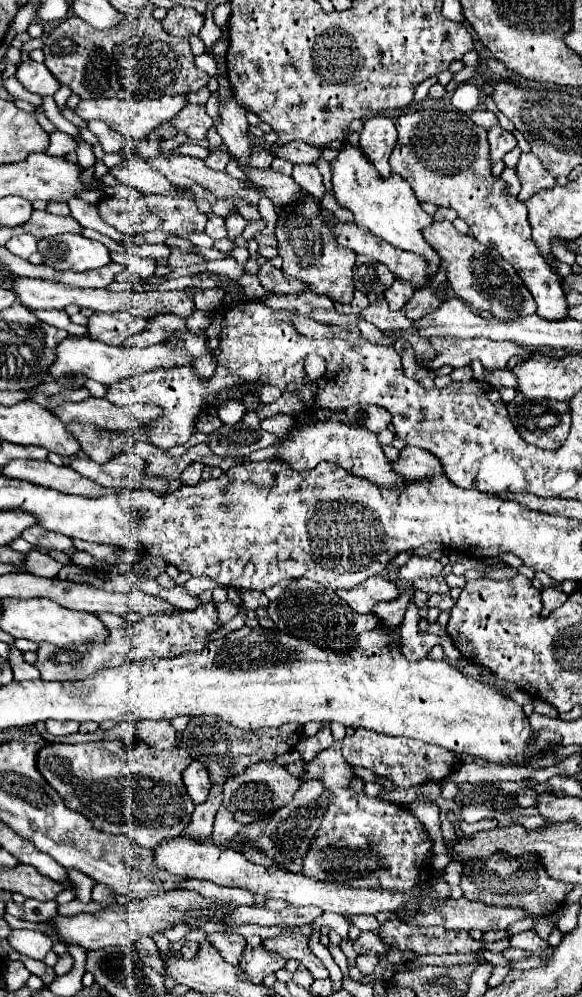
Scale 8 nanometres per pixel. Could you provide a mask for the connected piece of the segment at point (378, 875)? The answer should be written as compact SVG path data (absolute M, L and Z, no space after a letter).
M333 742L331 748L319 752L315 760L307 764L307 774L301 776L301 780L313 780L313 778L323 780L323 784L331 790L333 796L327 814L321 822L321 828L317 830L317 838L305 858L305 866L301 874L323 882L331 880L337 884L347 884L351 888L387 888L387 890L407 890L407 892L413 890L419 884L419 874L425 870L423 866L419 866L419 862L423 862L423 858L427 858L433 850L433 842L429 834L423 830L419 818L415 818L399 804L383 802L379 798L369 798L365 794L353 792L349 788L351 768L341 756L341 742Z

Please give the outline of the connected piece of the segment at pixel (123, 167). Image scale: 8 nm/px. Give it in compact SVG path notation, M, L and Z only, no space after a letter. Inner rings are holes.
M135 156L125 158L119 166L111 168L111 174L121 180L127 186L133 186L141 194L163 194L163 196L177 196L179 192L185 192L185 188L179 188L171 184L161 172L153 170L145 160L135 160Z

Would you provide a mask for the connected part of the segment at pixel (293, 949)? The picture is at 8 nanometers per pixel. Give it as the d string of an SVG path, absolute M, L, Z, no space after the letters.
M289 930L289 932L283 932L283 934L275 936L275 938L265 938L265 940L263 940L263 946L265 946L267 950L271 950L271 952L277 952L279 956L283 956L283 958L287 958L287 960L293 958L293 960L301 962L315 978L321 978L321 980L329 978L327 968L325 968L323 962L309 950L307 942L309 942L307 936L303 936L301 932L291 932L291 930Z

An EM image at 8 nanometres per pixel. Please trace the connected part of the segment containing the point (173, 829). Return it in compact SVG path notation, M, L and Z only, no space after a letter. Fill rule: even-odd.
M113 740L113 742L85 742L85 744L51 744L45 746L37 756L37 768L45 780L57 790L65 806L83 814L97 830L109 834L125 834L143 848L157 848L163 840L171 840L183 834L191 814L195 810L181 772L191 764L191 756L183 748L157 750L153 752L145 742L135 740L135 744Z

